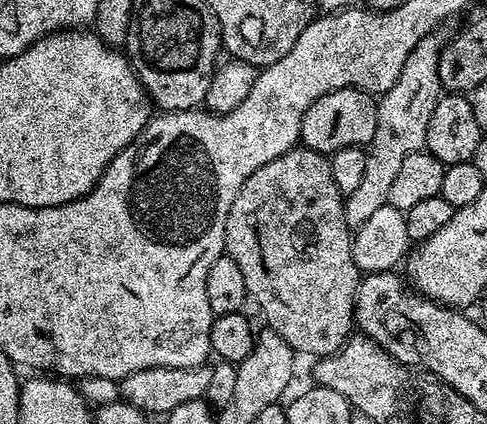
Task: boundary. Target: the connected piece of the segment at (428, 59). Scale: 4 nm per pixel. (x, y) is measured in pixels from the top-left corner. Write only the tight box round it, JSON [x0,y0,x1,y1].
[345,35,443,230]

